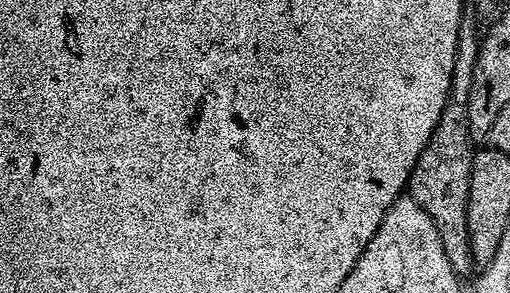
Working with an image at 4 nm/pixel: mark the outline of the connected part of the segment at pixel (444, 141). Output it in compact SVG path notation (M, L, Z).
M462 16L459 43L455 55L455 71L451 79L449 102L443 107L443 115L415 163L409 176L408 196L413 197L427 215L436 223L439 239L443 239L443 251L451 259L451 267L457 274L465 275L475 269L471 239L467 231L467 203L471 187L471 167L475 152L475 139L469 130L467 119L467 99L471 95L473 72L477 62L479 29L477 33L476 16Z

